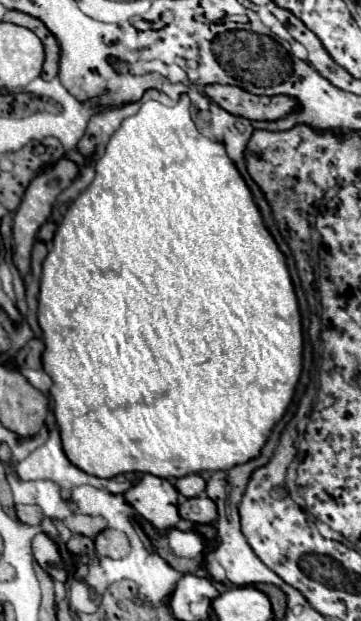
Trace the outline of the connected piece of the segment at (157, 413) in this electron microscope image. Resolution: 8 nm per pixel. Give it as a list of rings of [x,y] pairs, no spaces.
[[[182,97],[174,107],[146,101],[136,115],[122,121],[110,137],[104,155],[96,161],[94,181],[70,203],[44,261],[38,305],[38,323],[44,331],[42,339],[46,345],[42,365],[52,379],[50,397],[62,447],[76,467],[104,479],[122,473],[150,473],[164,479],[180,479],[200,471],[228,471],[260,457],[274,425],[286,415],[302,373],[302,315],[286,255],[278,249],[272,233],[264,225],[250,187],[228,157],[224,143],[204,137],[192,123],[188,107],[188,97]]]

